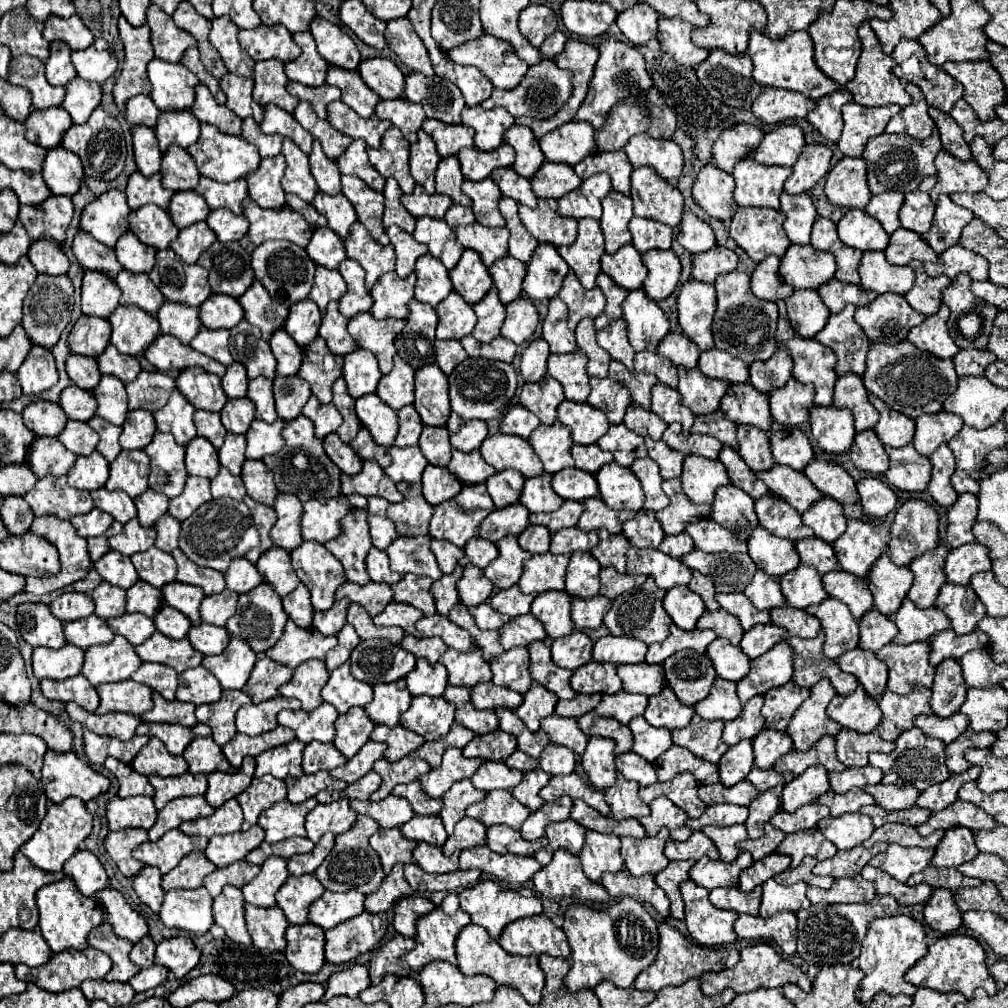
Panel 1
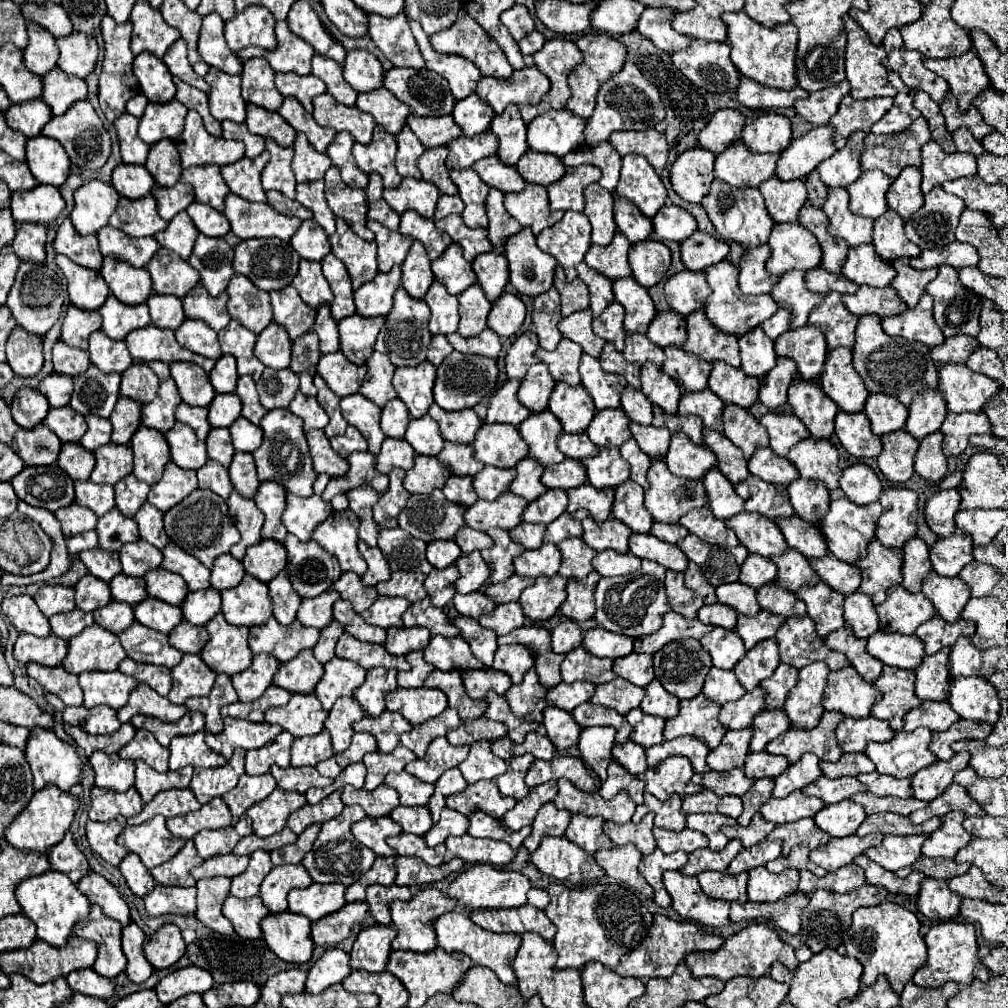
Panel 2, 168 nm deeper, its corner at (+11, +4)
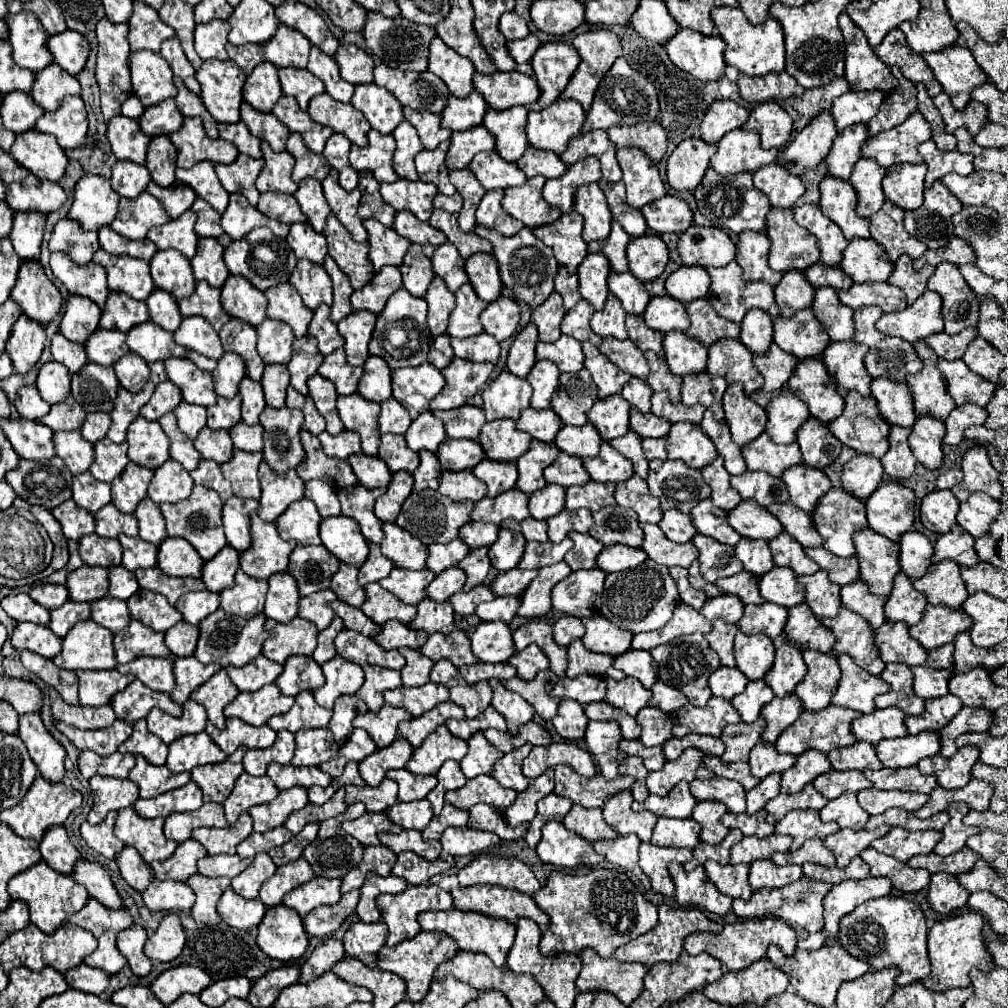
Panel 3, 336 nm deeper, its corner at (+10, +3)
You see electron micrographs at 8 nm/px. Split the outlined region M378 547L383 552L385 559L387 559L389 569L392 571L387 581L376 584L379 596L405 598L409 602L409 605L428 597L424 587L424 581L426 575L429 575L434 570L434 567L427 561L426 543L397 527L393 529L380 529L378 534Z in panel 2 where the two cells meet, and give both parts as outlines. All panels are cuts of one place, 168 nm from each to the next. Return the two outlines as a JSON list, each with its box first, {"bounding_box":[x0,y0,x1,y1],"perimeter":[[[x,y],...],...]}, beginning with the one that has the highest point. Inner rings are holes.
[{"bounding_box":[378,528,434,575],"perimeter":[[[401,528],[380,529],[378,547],[392,572],[412,571],[429,575],[434,570],[426,558],[427,544]]]},{"bounding_box":[376,572,428,605],"perimeter":[[[392,572],[387,581],[376,584],[377,592],[379,596],[405,598],[410,605],[428,597],[424,587],[425,578],[426,575],[421,572]]]}]

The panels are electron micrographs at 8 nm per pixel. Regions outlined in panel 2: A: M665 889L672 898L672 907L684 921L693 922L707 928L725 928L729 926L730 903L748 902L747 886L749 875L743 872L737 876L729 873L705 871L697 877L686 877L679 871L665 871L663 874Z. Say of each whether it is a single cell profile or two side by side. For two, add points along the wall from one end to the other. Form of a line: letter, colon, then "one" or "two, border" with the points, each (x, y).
A: two, border (697, 877), (696, 880), (700, 888), (707, 895), (724, 899), (729, 903)

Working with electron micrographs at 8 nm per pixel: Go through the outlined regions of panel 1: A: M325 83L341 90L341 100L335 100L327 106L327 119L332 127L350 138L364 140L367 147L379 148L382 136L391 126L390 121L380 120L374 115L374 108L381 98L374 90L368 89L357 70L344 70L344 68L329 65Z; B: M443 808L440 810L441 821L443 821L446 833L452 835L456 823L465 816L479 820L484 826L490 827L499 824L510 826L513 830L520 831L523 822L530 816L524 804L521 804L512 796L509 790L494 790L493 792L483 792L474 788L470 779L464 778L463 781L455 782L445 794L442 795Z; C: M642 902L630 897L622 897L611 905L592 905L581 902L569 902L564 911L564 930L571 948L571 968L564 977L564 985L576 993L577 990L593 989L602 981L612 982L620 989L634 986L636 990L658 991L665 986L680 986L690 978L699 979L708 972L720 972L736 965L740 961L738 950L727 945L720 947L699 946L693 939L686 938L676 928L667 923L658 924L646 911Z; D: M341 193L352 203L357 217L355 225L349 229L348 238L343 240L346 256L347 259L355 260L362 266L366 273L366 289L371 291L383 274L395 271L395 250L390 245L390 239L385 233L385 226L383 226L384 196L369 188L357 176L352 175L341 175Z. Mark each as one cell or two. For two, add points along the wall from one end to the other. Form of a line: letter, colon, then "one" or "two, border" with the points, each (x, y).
A: two, border (341, 101), (364, 117), (373, 115)
B: two, border (487, 793), (481, 800), (472, 803), (465, 810), (465, 815)
C: two, border (659, 924), (657, 926), (657, 951), (654, 960), (635, 978), (633, 984)
D: two, border (357, 221), (376, 241), (389, 245)

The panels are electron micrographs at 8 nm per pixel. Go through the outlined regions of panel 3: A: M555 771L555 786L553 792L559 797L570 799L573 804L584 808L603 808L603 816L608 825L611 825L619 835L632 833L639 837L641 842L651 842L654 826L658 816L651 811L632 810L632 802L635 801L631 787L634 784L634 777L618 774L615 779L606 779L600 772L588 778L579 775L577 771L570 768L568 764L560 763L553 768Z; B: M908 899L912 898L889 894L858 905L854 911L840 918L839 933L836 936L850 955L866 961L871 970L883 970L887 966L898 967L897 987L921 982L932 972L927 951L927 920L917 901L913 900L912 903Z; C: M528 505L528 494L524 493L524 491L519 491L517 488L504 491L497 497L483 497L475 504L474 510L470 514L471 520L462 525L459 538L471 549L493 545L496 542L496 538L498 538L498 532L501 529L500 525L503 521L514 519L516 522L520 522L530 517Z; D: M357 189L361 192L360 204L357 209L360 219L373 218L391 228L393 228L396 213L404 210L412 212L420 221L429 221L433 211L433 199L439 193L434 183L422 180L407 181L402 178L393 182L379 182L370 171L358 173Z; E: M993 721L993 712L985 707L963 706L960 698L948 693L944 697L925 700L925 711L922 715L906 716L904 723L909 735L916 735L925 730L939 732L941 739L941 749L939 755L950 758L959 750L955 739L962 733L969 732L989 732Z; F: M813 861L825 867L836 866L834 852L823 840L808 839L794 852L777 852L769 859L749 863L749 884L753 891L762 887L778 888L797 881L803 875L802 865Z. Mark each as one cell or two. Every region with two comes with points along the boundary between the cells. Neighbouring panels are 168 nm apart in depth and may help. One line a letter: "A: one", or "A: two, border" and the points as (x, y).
A: two, border (630, 790), (625, 789), (612, 794), (602, 804), (603, 807)
B: one
C: two, border (471, 520), (491, 522), (499, 526)
D: two, border (381, 182), (378, 189), (380, 195), (397, 211)
E: two, border (963, 706), (951, 719), (939, 732)
F: two, border (769, 858), (780, 865), (794, 863), (801, 866)

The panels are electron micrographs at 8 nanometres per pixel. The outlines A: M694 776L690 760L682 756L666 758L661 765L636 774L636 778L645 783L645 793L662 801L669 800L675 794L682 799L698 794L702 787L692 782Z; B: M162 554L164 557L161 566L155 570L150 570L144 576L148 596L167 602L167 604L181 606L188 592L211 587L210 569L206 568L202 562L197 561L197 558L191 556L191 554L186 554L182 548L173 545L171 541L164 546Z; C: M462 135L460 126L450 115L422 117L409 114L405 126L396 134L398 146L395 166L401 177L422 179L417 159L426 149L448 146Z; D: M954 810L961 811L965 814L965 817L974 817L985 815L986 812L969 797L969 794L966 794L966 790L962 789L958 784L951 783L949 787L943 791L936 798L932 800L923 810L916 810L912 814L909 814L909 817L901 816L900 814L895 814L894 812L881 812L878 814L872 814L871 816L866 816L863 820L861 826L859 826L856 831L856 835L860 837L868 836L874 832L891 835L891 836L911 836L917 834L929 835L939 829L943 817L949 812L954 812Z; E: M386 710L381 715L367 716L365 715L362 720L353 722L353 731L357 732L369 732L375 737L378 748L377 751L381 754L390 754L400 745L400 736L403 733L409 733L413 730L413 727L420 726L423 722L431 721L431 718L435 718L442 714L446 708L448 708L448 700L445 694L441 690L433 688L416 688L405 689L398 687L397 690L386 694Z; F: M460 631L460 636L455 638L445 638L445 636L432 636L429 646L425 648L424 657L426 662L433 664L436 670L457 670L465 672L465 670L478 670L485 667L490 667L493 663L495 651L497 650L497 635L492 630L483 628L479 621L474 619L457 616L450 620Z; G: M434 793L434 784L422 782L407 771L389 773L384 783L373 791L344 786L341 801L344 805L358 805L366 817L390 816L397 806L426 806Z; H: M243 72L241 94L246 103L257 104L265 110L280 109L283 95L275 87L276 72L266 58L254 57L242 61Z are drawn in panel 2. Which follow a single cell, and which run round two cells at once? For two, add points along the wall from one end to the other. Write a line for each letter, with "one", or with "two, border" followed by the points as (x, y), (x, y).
A: one
B: two, border (160, 567), (177, 573), (190, 590)
C: two, border (406, 123), (418, 141), (426, 148)
D: two, border (908, 817), (916, 824), (933, 816), (942, 818)
E: two, border (386, 710), (399, 713), (414, 726)
F: two, border (460, 634), (467, 642), (472, 653), (485, 666)
G: two, border (383, 783), (396, 791), (400, 804)
H: one

